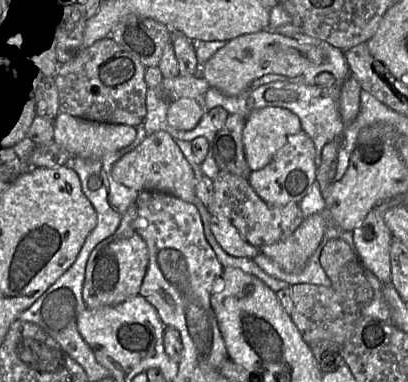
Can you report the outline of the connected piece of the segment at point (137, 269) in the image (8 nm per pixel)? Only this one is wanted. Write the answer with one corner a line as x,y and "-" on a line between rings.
134,203
126,211
116,232
90,253
82,290
87,308
117,305
139,294
148,265
148,250
145,241
134,229
136,216
137,205

